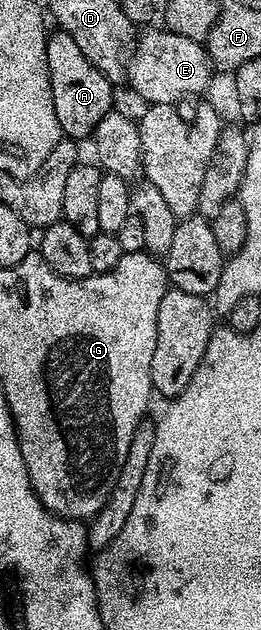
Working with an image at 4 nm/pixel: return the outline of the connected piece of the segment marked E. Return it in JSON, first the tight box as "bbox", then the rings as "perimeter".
{"bbox":[126,26,212,104],"perimeter":[[[154,26],[137,37],[126,62],[126,80],[130,88],[151,104],[173,104],[198,96],[210,84],[212,65],[210,56],[199,41],[184,38],[184,34],[167,32],[165,27]]]}

